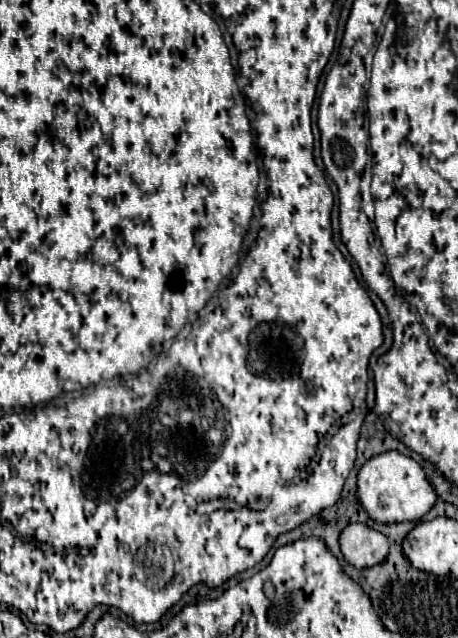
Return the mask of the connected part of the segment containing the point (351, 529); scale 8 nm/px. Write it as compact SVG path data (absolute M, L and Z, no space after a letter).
M351 523L339 537L341 553L347 565L365 569L381 563L389 551L387 537L361 523Z

